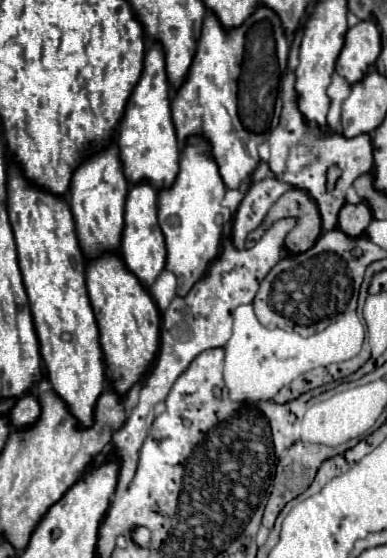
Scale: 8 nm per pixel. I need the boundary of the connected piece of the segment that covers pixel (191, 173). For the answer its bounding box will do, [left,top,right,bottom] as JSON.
[159,137,233,297]

